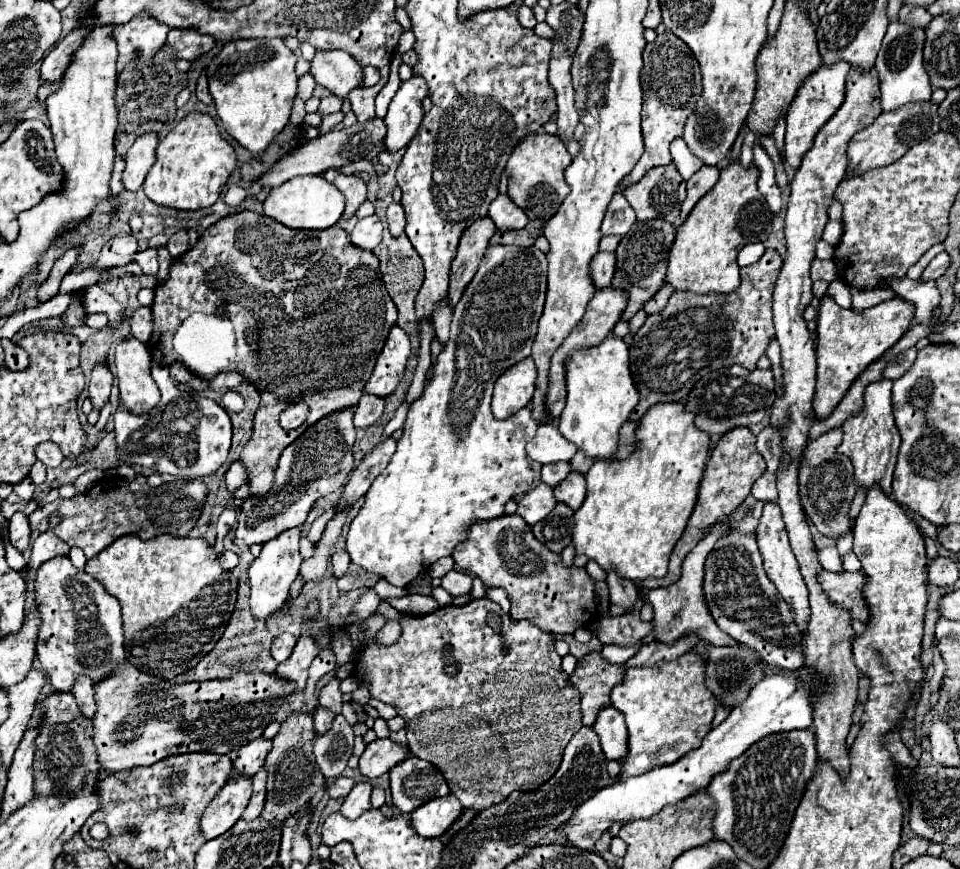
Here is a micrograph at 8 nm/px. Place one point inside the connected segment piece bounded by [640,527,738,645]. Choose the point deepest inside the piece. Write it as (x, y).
(679, 609)

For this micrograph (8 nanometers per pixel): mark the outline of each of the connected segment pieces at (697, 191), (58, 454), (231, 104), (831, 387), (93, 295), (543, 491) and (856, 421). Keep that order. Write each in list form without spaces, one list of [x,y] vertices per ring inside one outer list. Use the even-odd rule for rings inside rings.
[[[702,165],[700,171],[696,171],[688,181],[686,181],[686,201],[682,203],[682,219],[690,213],[690,209],[696,205],[696,201],[706,195],[714,183],[718,181],[718,167],[708,167]]]
[[[46,441],[46,443],[40,443],[36,447],[36,457],[46,465],[46,467],[58,467],[62,461],[64,461],[64,455],[62,451],[56,447],[56,443],[52,441]]]
[[[282,39],[228,41],[208,65],[208,85],[224,129],[250,153],[266,151],[272,139],[286,127],[296,97],[296,55]],[[250,61],[248,65],[242,65]]]
[[[828,293],[820,299],[818,307],[818,383],[814,395],[816,419],[828,419],[840,399],[846,395],[854,379],[878,357],[882,357],[908,329],[914,307],[904,299],[890,299],[872,309],[854,311],[842,309]]]
[[[100,285],[88,287],[84,297],[84,307],[88,313],[106,313],[110,319],[110,325],[118,325],[124,319],[122,305],[104,289],[100,289]]]
[[[540,483],[520,499],[516,515],[520,515],[528,525],[534,525],[540,519],[544,519],[554,509],[554,505],[556,505],[556,499],[554,499],[552,487],[548,487],[546,483]]]
[[[880,379],[870,383],[864,389],[862,409],[856,415],[848,417],[842,429],[844,429],[844,439],[840,443],[840,453],[852,459],[856,485],[872,487],[874,483],[878,483],[886,493],[890,493],[892,473],[894,473],[896,455],[900,447],[900,433],[894,425],[894,411],[892,411],[892,381]]]

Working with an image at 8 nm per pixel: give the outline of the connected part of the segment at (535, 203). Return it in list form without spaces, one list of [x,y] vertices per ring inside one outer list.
[[[534,133],[534,135],[524,137],[516,145],[516,149],[512,151],[512,155],[506,163],[508,197],[520,209],[524,209],[528,219],[548,221],[558,211],[564,197],[568,195],[568,183],[564,181],[564,169],[570,163],[572,163],[572,157],[566,151],[566,145],[556,135]]]

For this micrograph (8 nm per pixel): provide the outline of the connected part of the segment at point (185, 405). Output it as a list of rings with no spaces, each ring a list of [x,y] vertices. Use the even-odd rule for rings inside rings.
[[[152,365],[152,377],[160,387],[160,403],[144,415],[130,415],[122,405],[114,413],[116,453],[122,463],[148,465],[156,473],[170,473],[178,479],[198,479],[214,473],[226,459],[232,441],[228,413],[212,399],[178,389],[162,375],[162,365]]]

